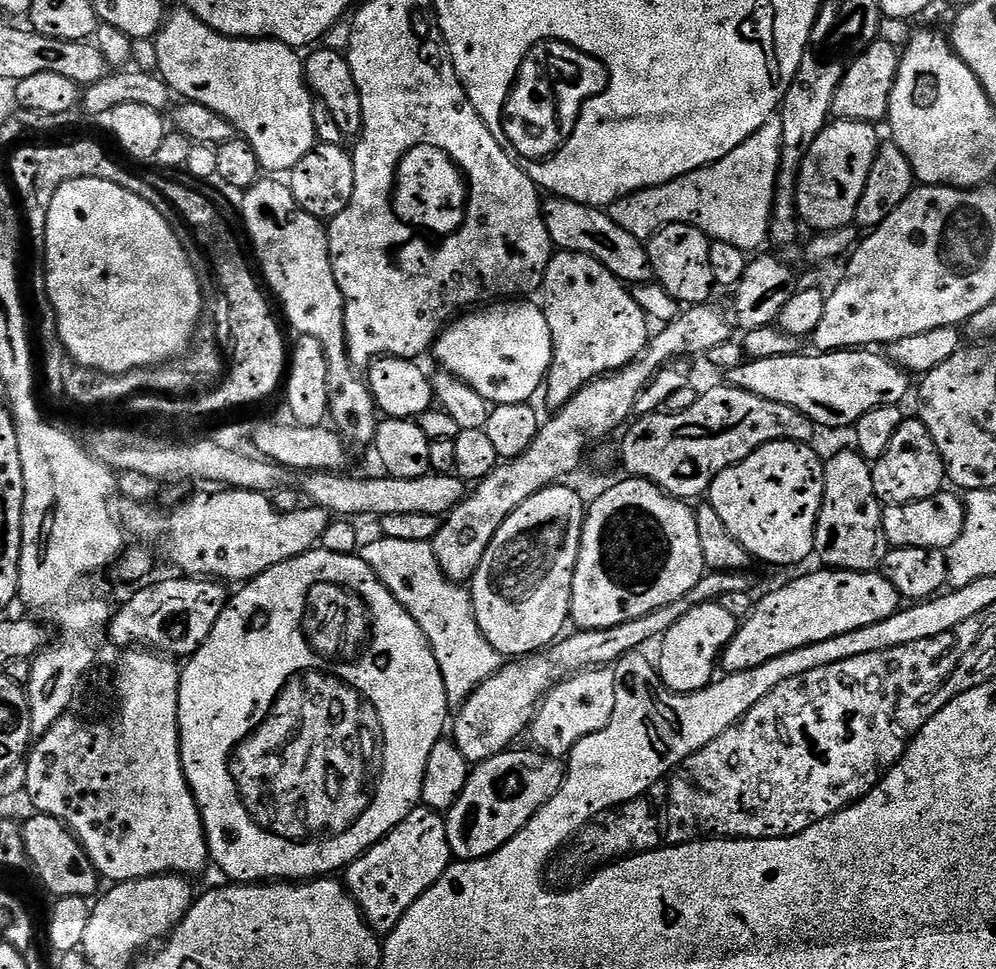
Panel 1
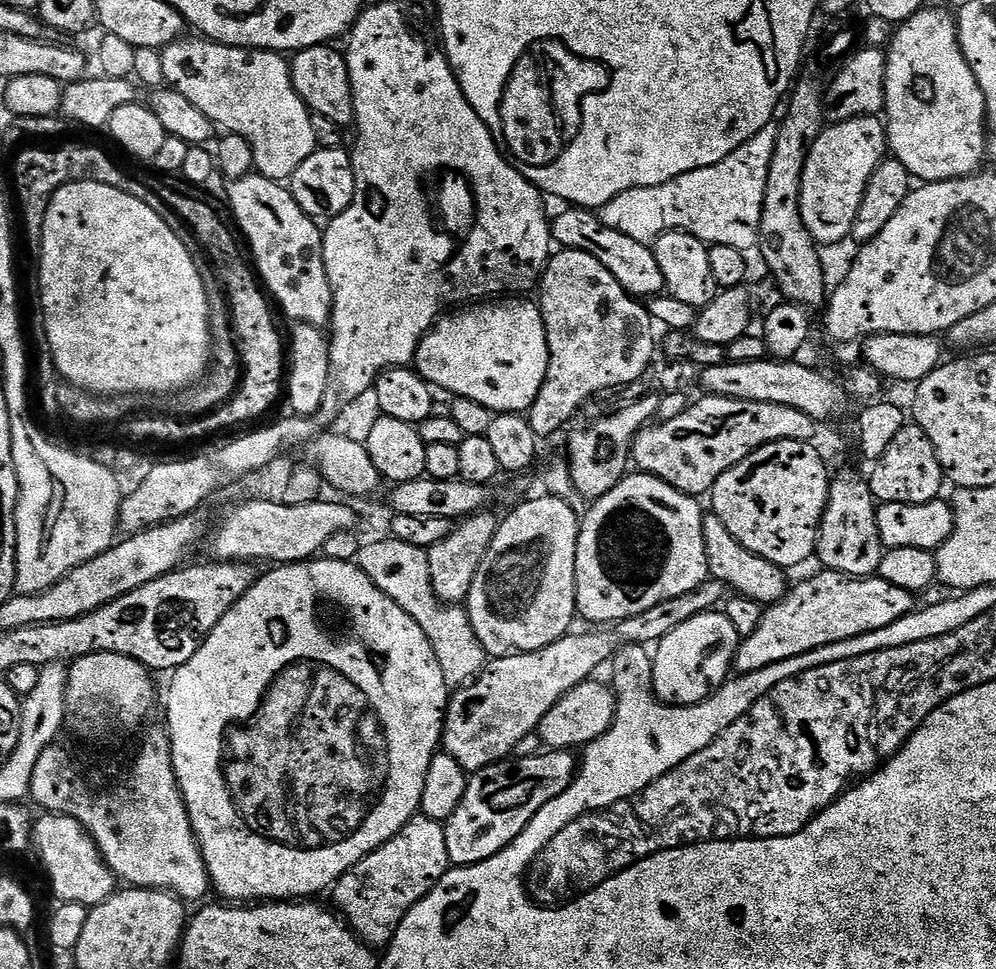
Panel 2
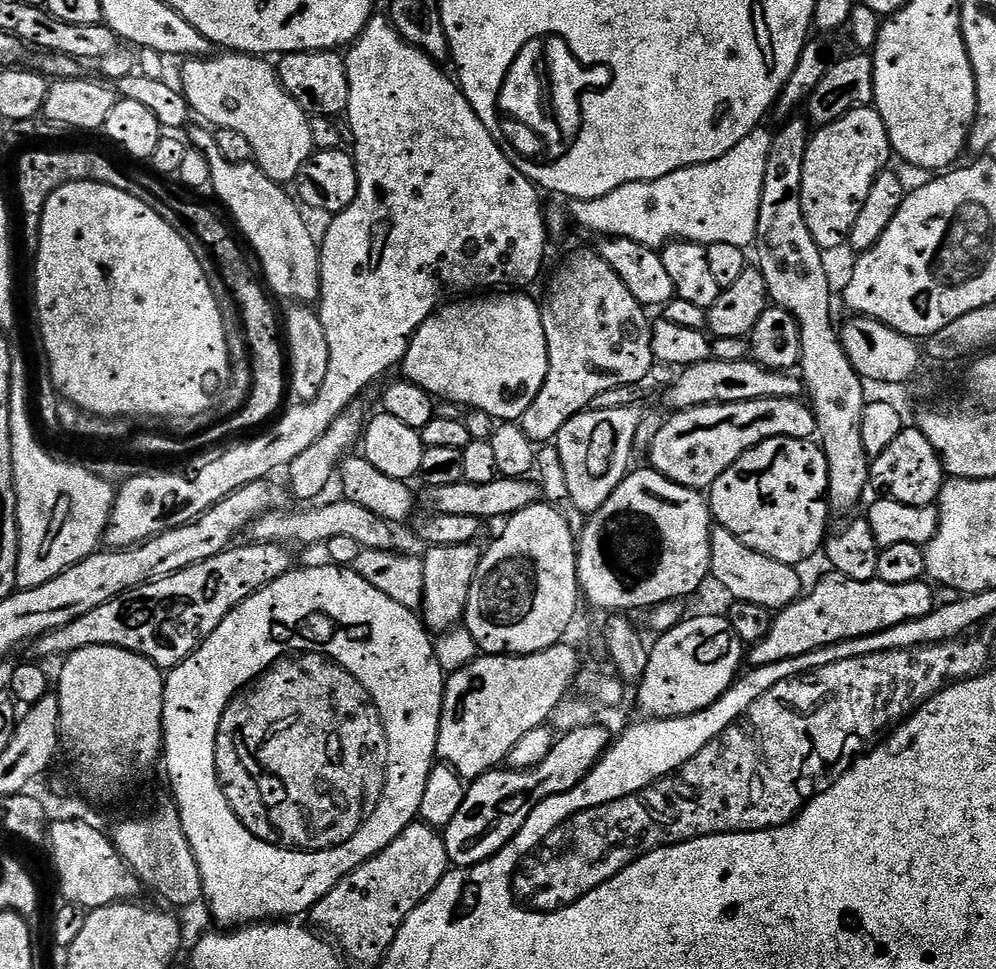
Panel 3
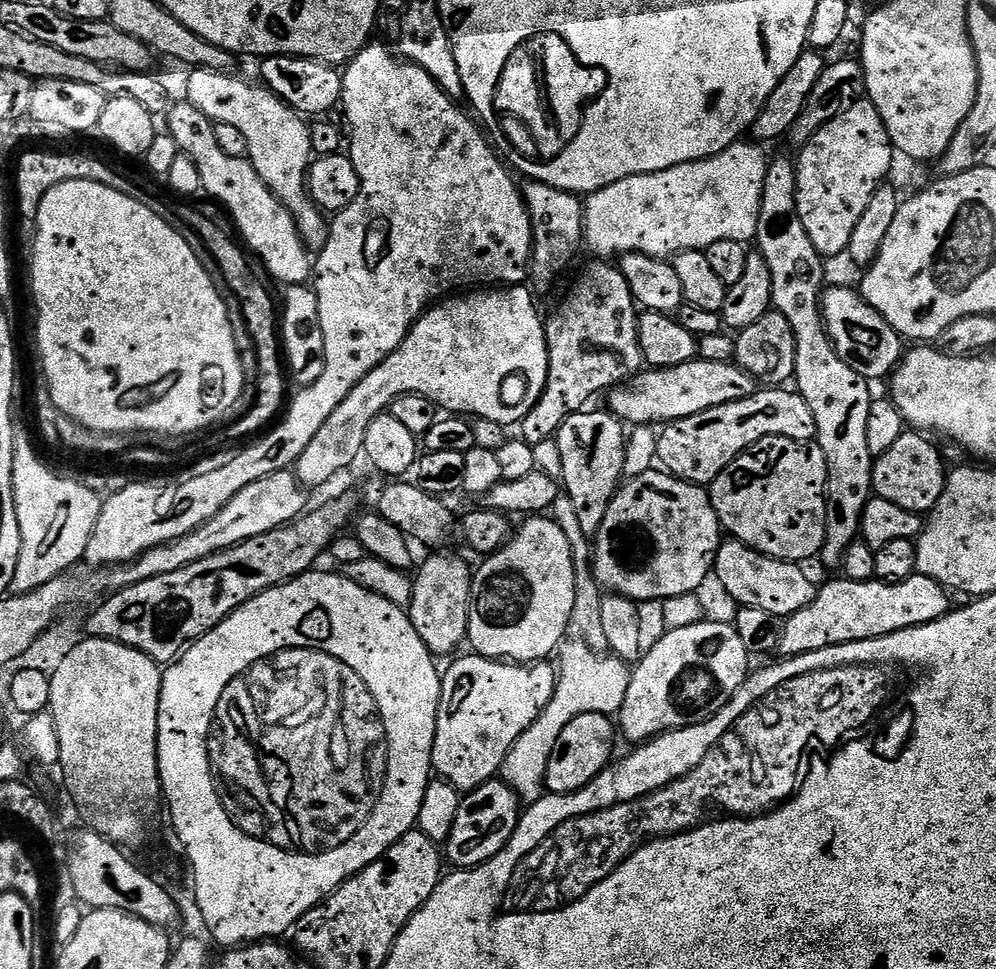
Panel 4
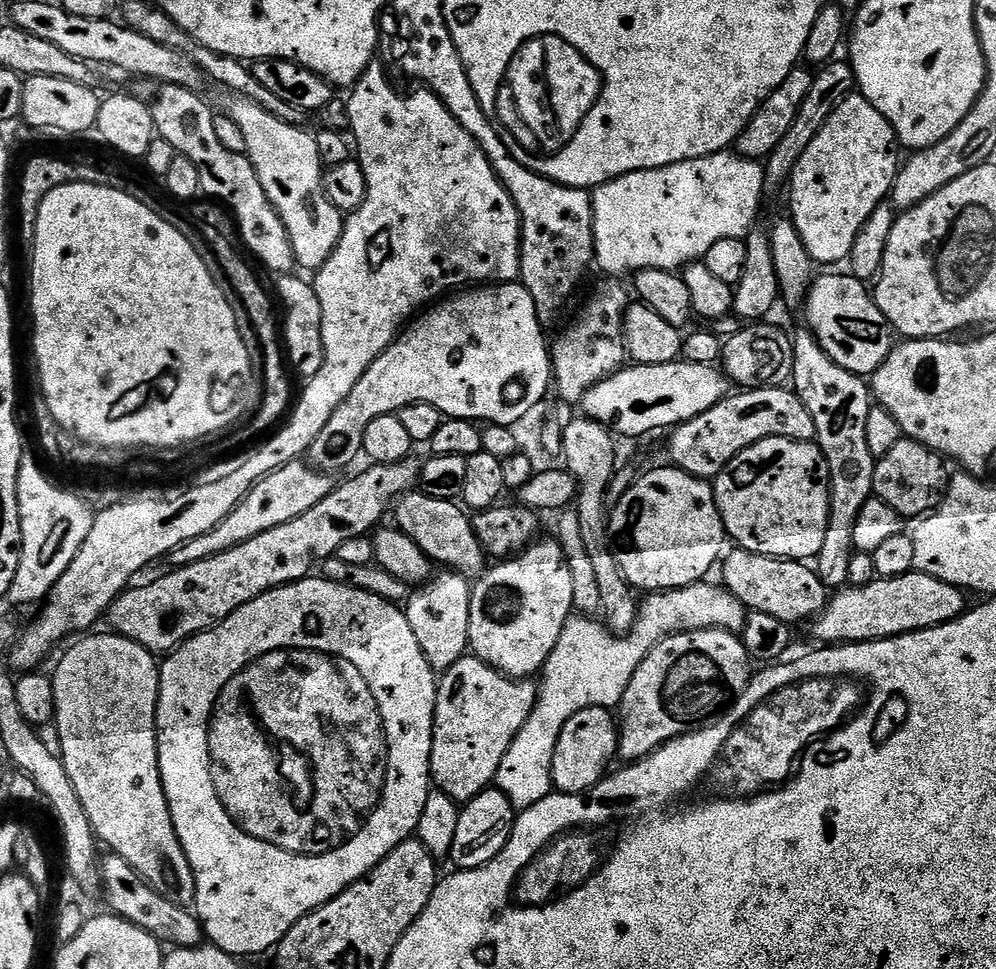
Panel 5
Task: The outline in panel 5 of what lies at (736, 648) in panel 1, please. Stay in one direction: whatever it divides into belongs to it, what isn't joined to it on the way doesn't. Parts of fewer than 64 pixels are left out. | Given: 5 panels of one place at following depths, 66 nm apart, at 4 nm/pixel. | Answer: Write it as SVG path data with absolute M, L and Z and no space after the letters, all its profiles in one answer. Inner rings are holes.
M913 570L898 578L890 578L889 580L877 578L861 588L845 586L839 589L829 599L824 611L811 621L810 626L812 626L813 634L820 639L819 643L824 646L845 642L860 644L863 640L889 640L891 636L905 636L907 632L926 630L951 620L957 620L966 611L964 596L965 593L952 584L942 582L930 574L922 574Z

